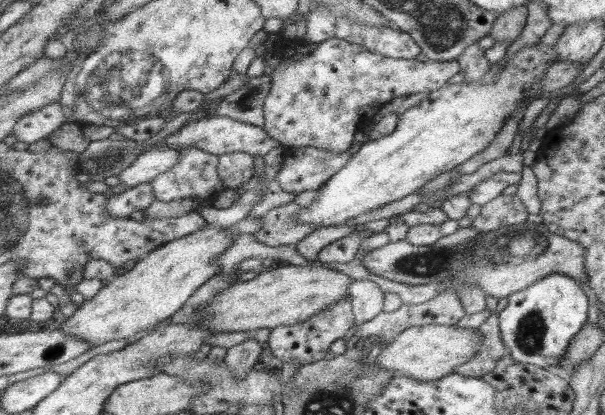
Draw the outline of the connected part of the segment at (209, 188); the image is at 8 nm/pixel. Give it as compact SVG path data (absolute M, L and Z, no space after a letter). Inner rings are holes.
M185 145L178 149L179 160L174 167L168 171L160 173L160 176L152 179L149 184L152 186L156 200L163 202L174 201L177 199L194 198L201 201L199 210L210 206L224 189L224 185L217 175L217 165L219 154L202 151L193 145Z

